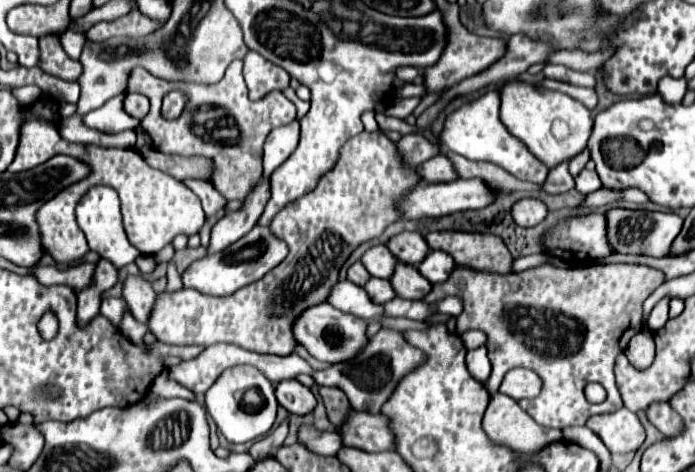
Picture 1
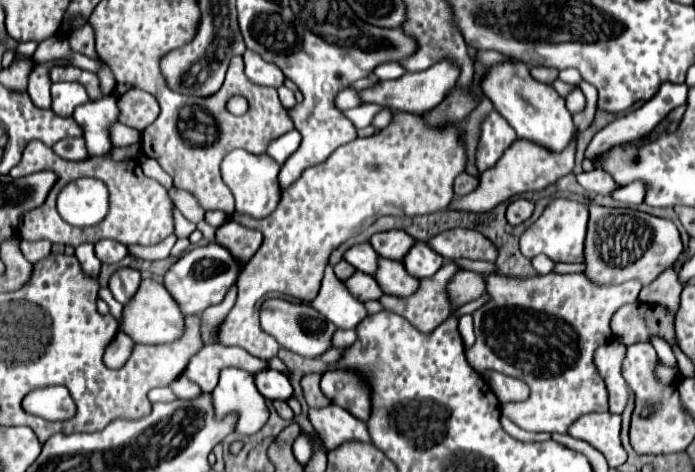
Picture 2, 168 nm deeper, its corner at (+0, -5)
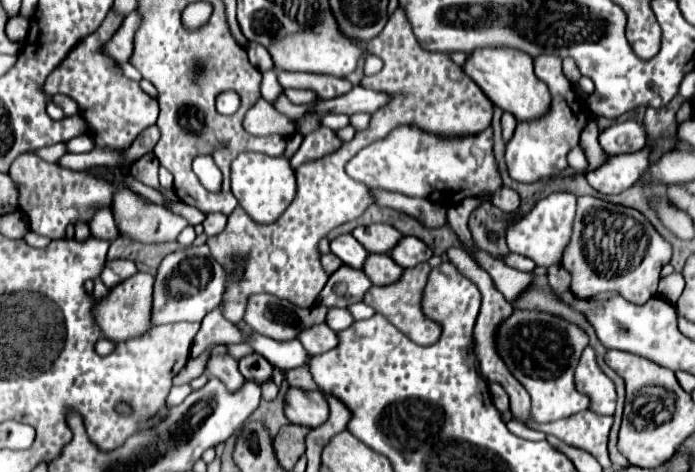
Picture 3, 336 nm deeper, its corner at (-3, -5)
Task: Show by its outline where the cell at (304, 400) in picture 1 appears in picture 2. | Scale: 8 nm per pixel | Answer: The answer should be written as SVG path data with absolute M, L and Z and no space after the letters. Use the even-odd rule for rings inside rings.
M272 368L256 372L254 382L256 382L258 392L266 400L288 400L292 396L292 386L290 386L286 374L276 372Z

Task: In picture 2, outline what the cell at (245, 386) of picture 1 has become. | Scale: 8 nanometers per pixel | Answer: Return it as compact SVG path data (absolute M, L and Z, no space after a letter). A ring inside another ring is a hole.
M224 368L220 372L220 382L214 388L212 398L218 418L230 412L240 416L236 432L242 436L258 432L268 420L268 406L264 396L260 396L256 390L252 374L240 368Z

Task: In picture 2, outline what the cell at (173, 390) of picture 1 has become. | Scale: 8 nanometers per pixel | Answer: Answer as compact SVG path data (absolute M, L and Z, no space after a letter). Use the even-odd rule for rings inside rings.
M184 374L180 376L180 378L176 378L172 384L170 384L170 388L176 392L176 396L178 398L194 398L194 396L200 396L202 394L202 390L200 390L200 386L196 384L196 382L192 382L192 380L188 380Z

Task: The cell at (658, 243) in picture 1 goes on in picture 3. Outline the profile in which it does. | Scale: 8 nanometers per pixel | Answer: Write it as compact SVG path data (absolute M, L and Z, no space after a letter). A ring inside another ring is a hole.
M579 196L577 198L577 214L573 224L571 244L563 254L563 268L567 268L573 276L571 290L579 298L595 298L607 292L619 292L625 300L633 304L645 304L655 296L659 274L665 264L671 262L673 246L655 230L655 226L637 210L605 202L595 196Z

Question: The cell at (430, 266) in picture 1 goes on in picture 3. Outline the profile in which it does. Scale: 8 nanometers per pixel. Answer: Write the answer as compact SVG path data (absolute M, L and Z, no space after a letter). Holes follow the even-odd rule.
M405 236L391 252L391 258L401 268L413 268L415 264L423 264L433 256L431 248L423 244L423 240L417 240L415 236Z

